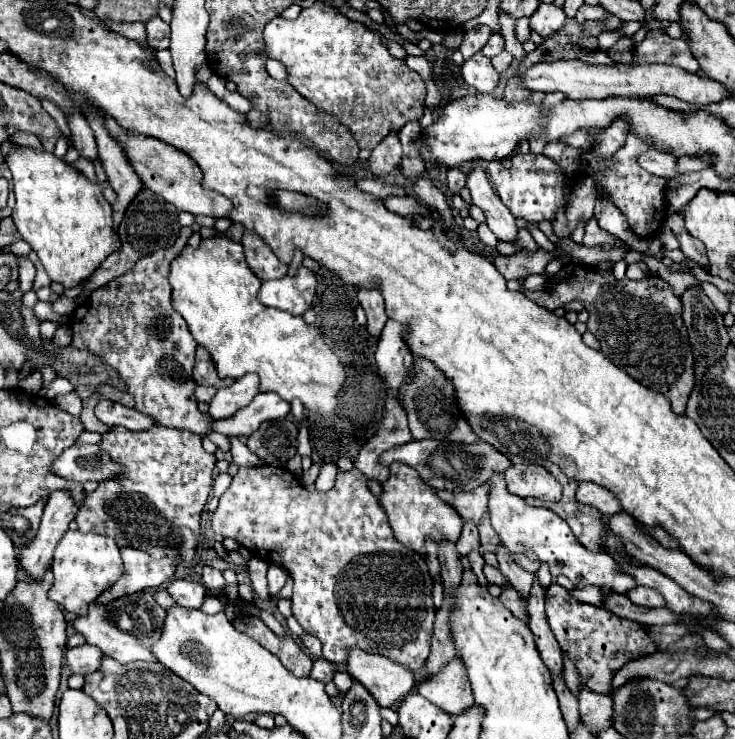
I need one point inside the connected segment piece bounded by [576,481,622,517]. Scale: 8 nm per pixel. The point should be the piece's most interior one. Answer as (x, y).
(591, 494)

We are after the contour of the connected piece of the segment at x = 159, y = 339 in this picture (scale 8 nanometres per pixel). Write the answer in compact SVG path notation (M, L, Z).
M182 227L174 247L154 251L140 259L132 271L116 277L112 283L96 289L88 301L80 303L72 313L72 345L90 349L106 365L120 373L128 385L128 393L136 401L136 409L164 427L188 429L198 435L210 433L210 415L198 411L194 397L196 383L192 379L196 341L190 335L186 321L172 307L170 301L170 261L186 246L193 234L190 227Z

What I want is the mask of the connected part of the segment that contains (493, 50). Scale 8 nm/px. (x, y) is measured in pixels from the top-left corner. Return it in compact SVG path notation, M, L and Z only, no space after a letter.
M492 33L490 41L488 41L488 43L486 43L486 47L482 49L482 53L484 53L484 57L492 59L492 57L496 57L496 55L498 55L502 49L504 49L504 39L502 39L502 35Z

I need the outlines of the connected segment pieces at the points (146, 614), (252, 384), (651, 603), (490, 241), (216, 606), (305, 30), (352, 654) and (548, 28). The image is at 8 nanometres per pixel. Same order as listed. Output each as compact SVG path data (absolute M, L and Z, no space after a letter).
M142 591L118 599L116 603L108 603L108 607L92 603L88 615L78 617L74 621L74 629L86 637L86 643L100 647L104 655L116 659L122 665L134 661L156 663L156 657L152 655L150 647L160 639L164 629L164 619L166 619L166 611L154 601L152 593Z
M248 373L236 379L234 385L218 389L214 399L210 401L210 415L212 419L228 419L238 409L248 405L260 393L260 381L256 373Z
M636 587L636 591L628 593L628 599L634 601L636 605L646 605L646 607L662 607L664 597L656 593L656 589L650 587Z
M480 223L480 225L478 225L478 237L480 237L480 241L482 241L484 245L488 245L488 247L494 247L494 245L498 243L496 235L488 229L486 223Z
M208 595L208 597L206 597L206 601L204 601L204 605L202 605L202 611L204 611L204 613L210 613L210 615L220 613L222 609L224 609L222 601L220 601L218 597L214 597L214 595Z
M316 1L312 7L302 9L298 19L294 21L278 15L264 27L264 43L268 57L278 59L286 65L288 83L316 107L338 117L340 123L344 123L352 131L360 149L376 147L376 143L380 143L384 135L388 135L390 131L400 131L408 121L420 121L424 115L426 85L422 77L412 71L402 59L392 57L376 31L370 31L362 23L350 21L332 5Z
M350 647L344 669L368 689L380 707L398 705L414 687L414 675L410 671L380 655L364 653L360 647Z
M548 3L548 5L540 5L536 13L530 17L530 29L546 39L552 33L556 33L564 25L564 21L566 21L564 11L554 3Z

